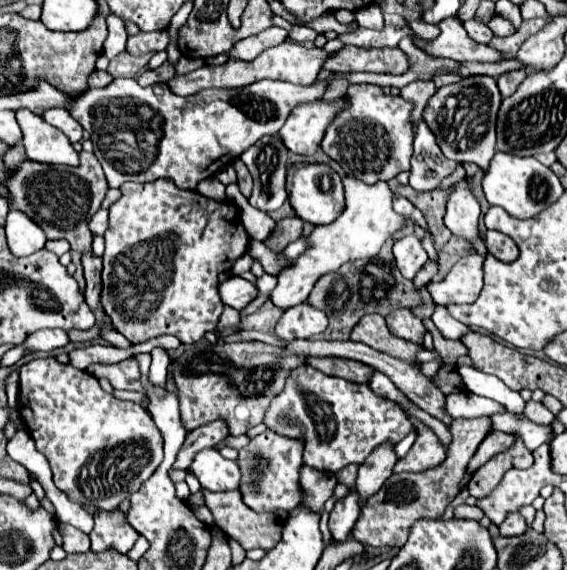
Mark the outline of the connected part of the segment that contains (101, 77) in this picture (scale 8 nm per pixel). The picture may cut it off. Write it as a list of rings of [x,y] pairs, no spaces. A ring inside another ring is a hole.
[[[95,70],[91,76],[89,76],[89,86],[107,86],[113,82],[113,76],[107,72],[107,70]]]

